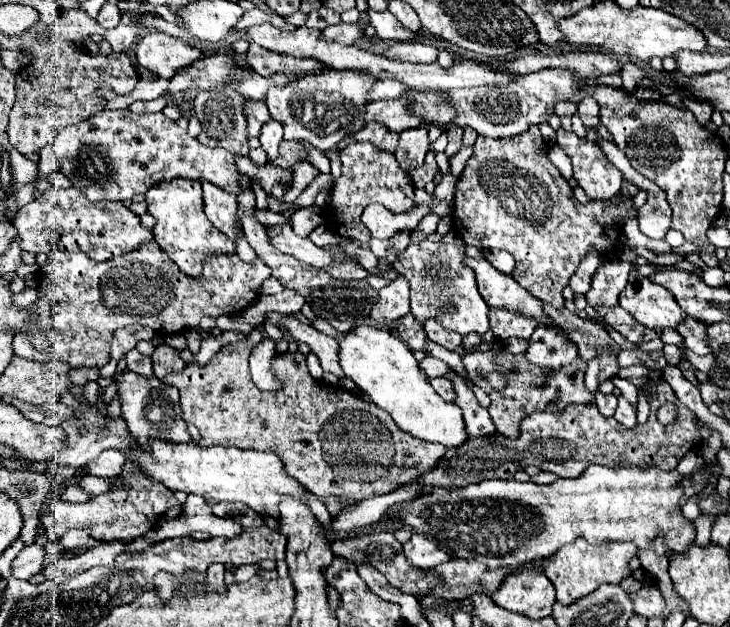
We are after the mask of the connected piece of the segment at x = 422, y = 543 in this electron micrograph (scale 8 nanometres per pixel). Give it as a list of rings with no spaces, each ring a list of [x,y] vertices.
[[[414,533],[412,539],[404,545],[404,555],[406,555],[408,563],[416,569],[432,569],[432,567],[452,559],[450,553],[446,553],[434,541],[430,541],[418,533]]]

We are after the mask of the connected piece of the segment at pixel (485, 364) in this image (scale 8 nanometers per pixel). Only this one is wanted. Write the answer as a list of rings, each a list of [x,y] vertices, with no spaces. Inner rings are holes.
[[[476,351],[470,355],[462,355],[466,371],[474,385],[482,387],[490,399],[490,415],[498,433],[506,437],[518,437],[522,417],[536,413],[536,411],[560,411],[572,403],[594,403],[594,395],[584,385],[586,361],[576,357],[566,369],[562,371],[548,371],[538,369],[538,365],[530,365],[526,355],[512,355],[512,353],[494,353],[494,351]]]

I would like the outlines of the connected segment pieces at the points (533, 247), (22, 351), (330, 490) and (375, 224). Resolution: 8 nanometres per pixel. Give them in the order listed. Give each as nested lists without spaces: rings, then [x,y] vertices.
[[[530,125],[530,129],[522,135],[506,139],[490,139],[480,135],[474,149],[476,151],[458,177],[454,191],[452,209],[460,237],[466,245],[498,247],[508,251],[516,261],[512,271],[514,281],[518,281],[518,285],[528,289],[528,293],[532,293],[534,297],[554,305],[556,309],[564,309],[562,289],[568,285],[568,279],[576,271],[578,261],[586,255],[586,249],[590,245],[594,245],[598,251],[606,251],[608,247],[615,246],[616,241],[621,241],[620,223],[636,217],[636,211],[632,211],[634,201],[622,197],[620,207],[612,207],[606,201],[590,201],[586,205],[572,203],[572,189],[546,157],[544,139],[536,125]]]
[[[18,333],[14,337],[14,353],[24,357],[24,359],[36,359],[36,361],[50,361],[50,355],[38,353],[34,347],[30,347],[30,341],[26,339],[24,333]]]
[[[254,331],[248,335],[248,341],[224,345],[206,367],[184,367],[178,373],[168,373],[162,377],[164,383],[178,387],[180,391],[180,407],[182,417],[186,423],[194,423],[200,429],[200,445],[222,445],[222,447],[242,447],[242,449],[258,449],[258,451],[274,451],[290,477],[302,481],[304,487],[308,487],[318,497],[342,497],[350,503],[360,503],[378,495],[386,495],[390,491],[396,491],[422,473],[426,469],[434,469],[438,461],[442,459],[442,445],[438,443],[426,443],[420,441],[404,431],[398,429],[398,425],[392,421],[392,417],[380,409],[374,403],[364,401],[356,393],[336,387],[336,385],[324,385],[312,379],[306,367],[306,355],[302,353],[278,353],[271,363],[272,373],[280,377],[284,383],[282,391],[268,393],[254,387],[250,379],[248,369],[248,357],[250,349],[262,339],[262,333]]]
[[[368,205],[362,213],[362,223],[368,227],[370,235],[376,239],[390,239],[392,233],[404,227],[416,227],[424,215],[428,215],[430,209],[426,205],[418,205],[412,211],[406,211],[402,215],[390,213],[384,205]]]

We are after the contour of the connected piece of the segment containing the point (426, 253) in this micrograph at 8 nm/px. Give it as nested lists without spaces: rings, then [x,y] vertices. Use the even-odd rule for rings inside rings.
[[[422,241],[410,245],[394,263],[394,269],[402,273],[410,283],[410,305],[414,319],[424,325],[430,317],[434,317],[442,327],[460,333],[462,337],[468,333],[484,335],[488,325],[490,307],[482,301],[476,277],[470,267],[462,263],[464,245],[446,245],[446,243],[430,243]]]

